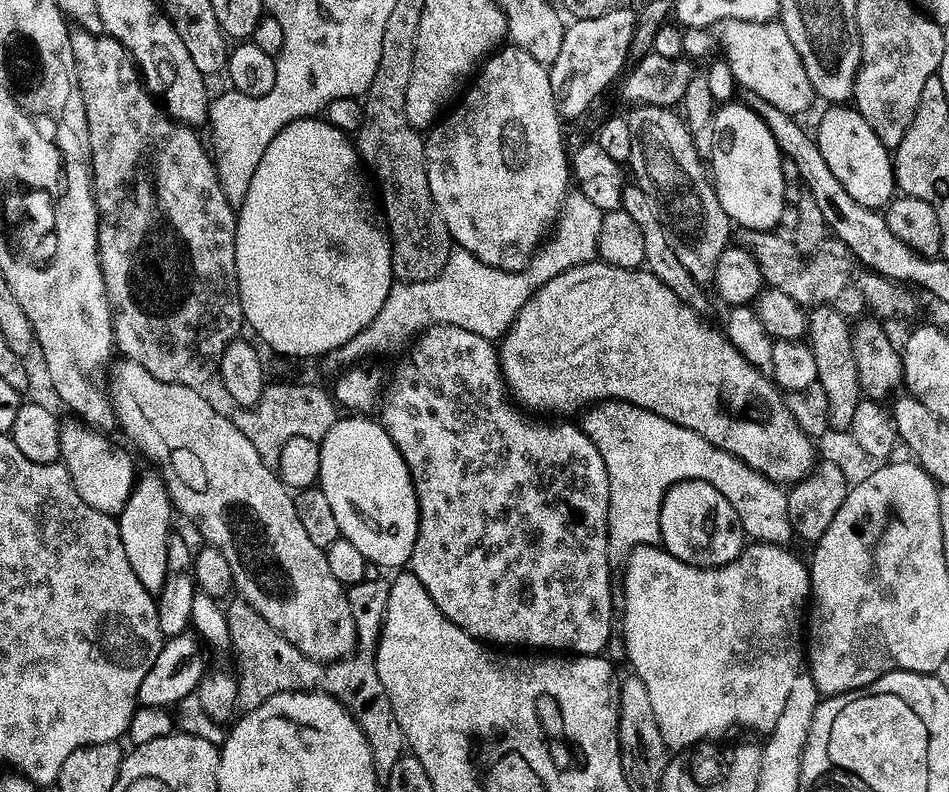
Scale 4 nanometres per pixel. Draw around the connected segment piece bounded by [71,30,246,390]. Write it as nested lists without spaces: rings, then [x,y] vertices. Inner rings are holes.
[[[76,30],[72,32],[71,46],[76,59],[76,73],[82,90],[82,98],[86,102],[86,118],[90,130],[90,146],[92,147],[92,182],[97,210],[100,214],[100,260],[105,274],[106,290],[112,304],[112,316],[116,330],[116,347],[121,357],[138,362],[158,382],[177,384],[187,388],[203,389],[217,379],[223,355],[232,343],[238,340],[240,331],[245,331],[244,303],[240,297],[240,283],[236,269],[236,226],[237,209],[230,206],[226,194],[220,185],[216,166],[209,149],[200,145],[197,133],[187,126],[177,126],[166,115],[159,103],[152,101],[150,93],[144,89],[140,81],[141,69],[135,56],[131,56],[120,42],[109,36]]]

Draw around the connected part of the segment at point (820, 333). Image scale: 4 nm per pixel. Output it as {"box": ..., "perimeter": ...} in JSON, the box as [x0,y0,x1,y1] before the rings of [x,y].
{"box":[807,307,862,432],"perimeter":[[[818,307],[807,313],[807,341],[814,354],[814,366],[818,366],[818,383],[826,390],[830,401],[830,426],[833,432],[851,432],[854,414],[862,401],[858,362],[854,354],[854,328],[850,320],[840,313],[839,307]]]}

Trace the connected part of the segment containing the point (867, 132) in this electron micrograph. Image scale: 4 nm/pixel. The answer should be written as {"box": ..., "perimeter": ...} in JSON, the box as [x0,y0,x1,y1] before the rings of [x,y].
{"box":[814,106,898,209],"perimeter":[[[832,106],[827,111],[820,120],[820,129],[814,132],[822,158],[826,158],[826,166],[830,166],[834,178],[846,186],[854,202],[867,208],[887,209],[898,192],[896,169],[889,148],[878,142],[878,134],[874,134],[870,122],[866,122],[863,111],[852,106]]]}

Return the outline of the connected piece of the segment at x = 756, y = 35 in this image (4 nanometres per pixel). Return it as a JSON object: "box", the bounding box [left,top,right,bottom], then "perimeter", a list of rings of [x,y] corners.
{"box":[684,20,817,118],"perimeter":[[[741,20],[717,21],[711,28],[692,28],[684,32],[685,55],[692,60],[704,58],[719,45],[724,48],[724,58],[731,66],[737,85],[746,88],[778,110],[793,118],[803,116],[817,101],[813,83],[806,75],[806,68],[790,36],[779,21],[750,23]]]}

